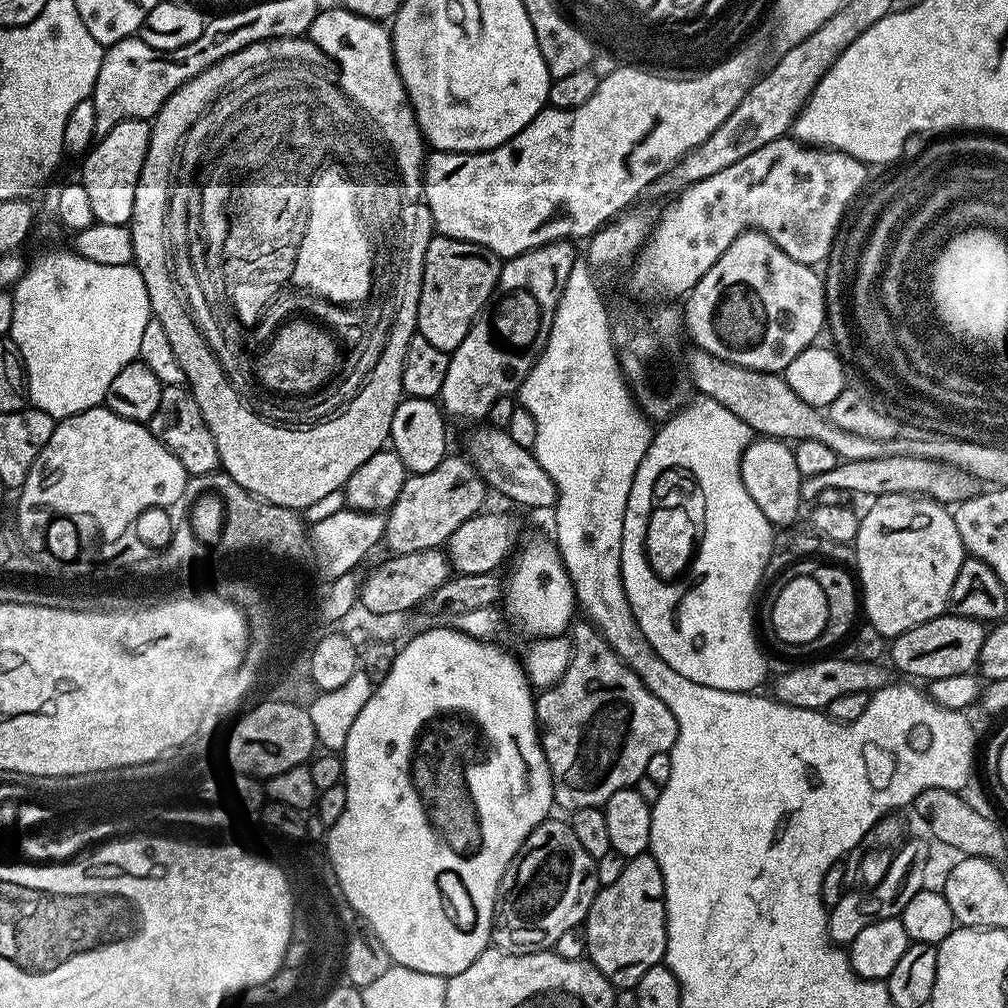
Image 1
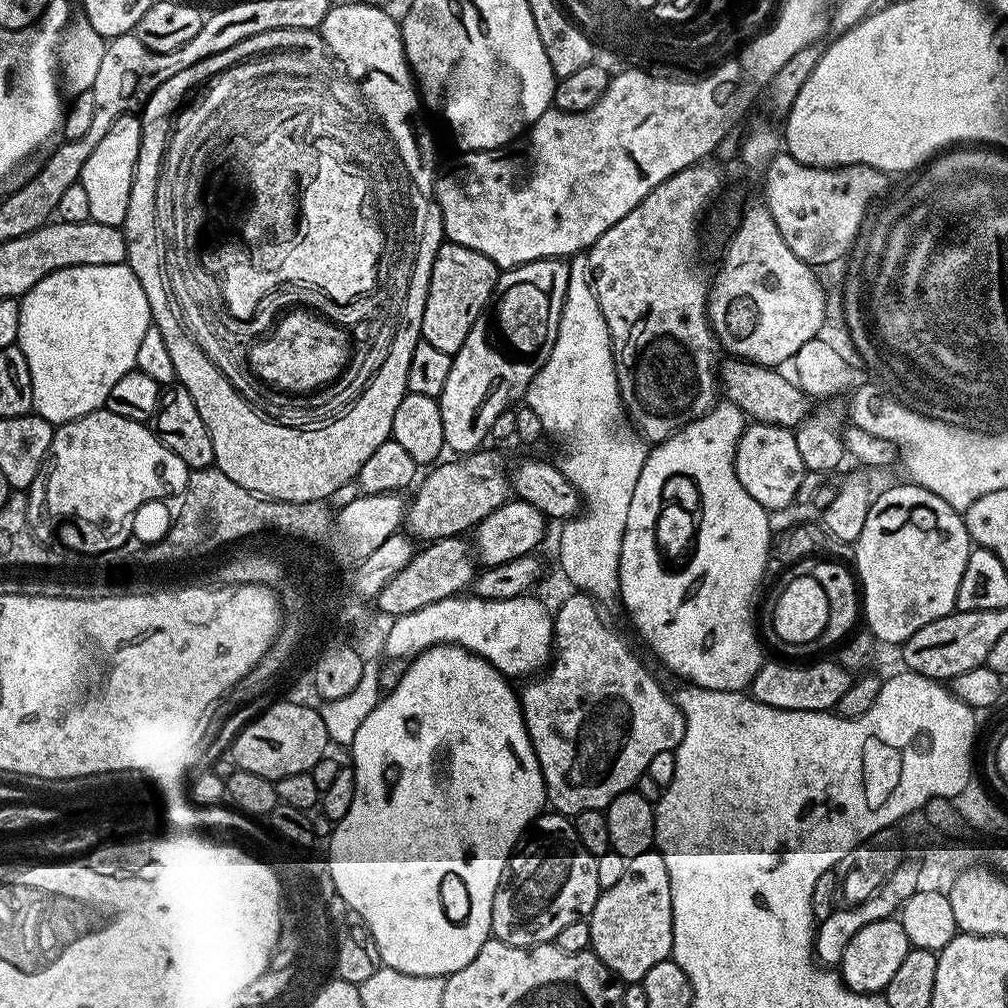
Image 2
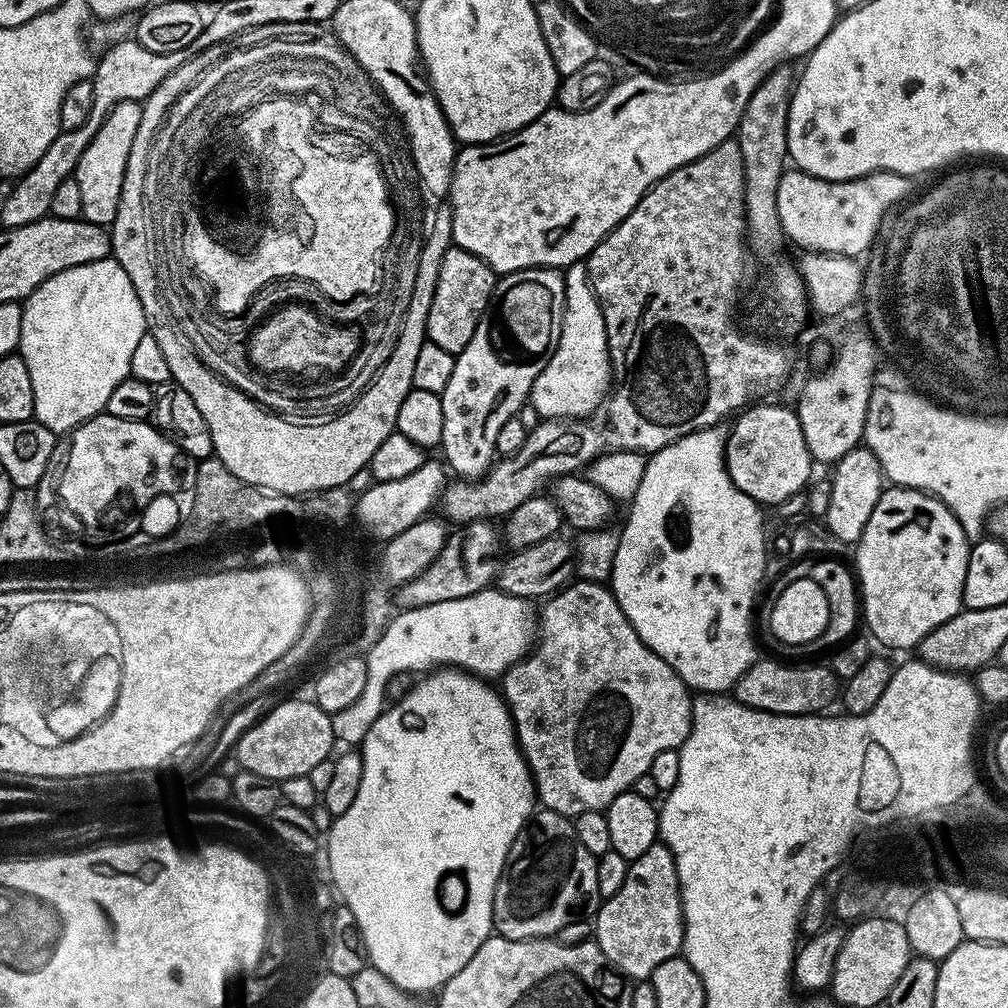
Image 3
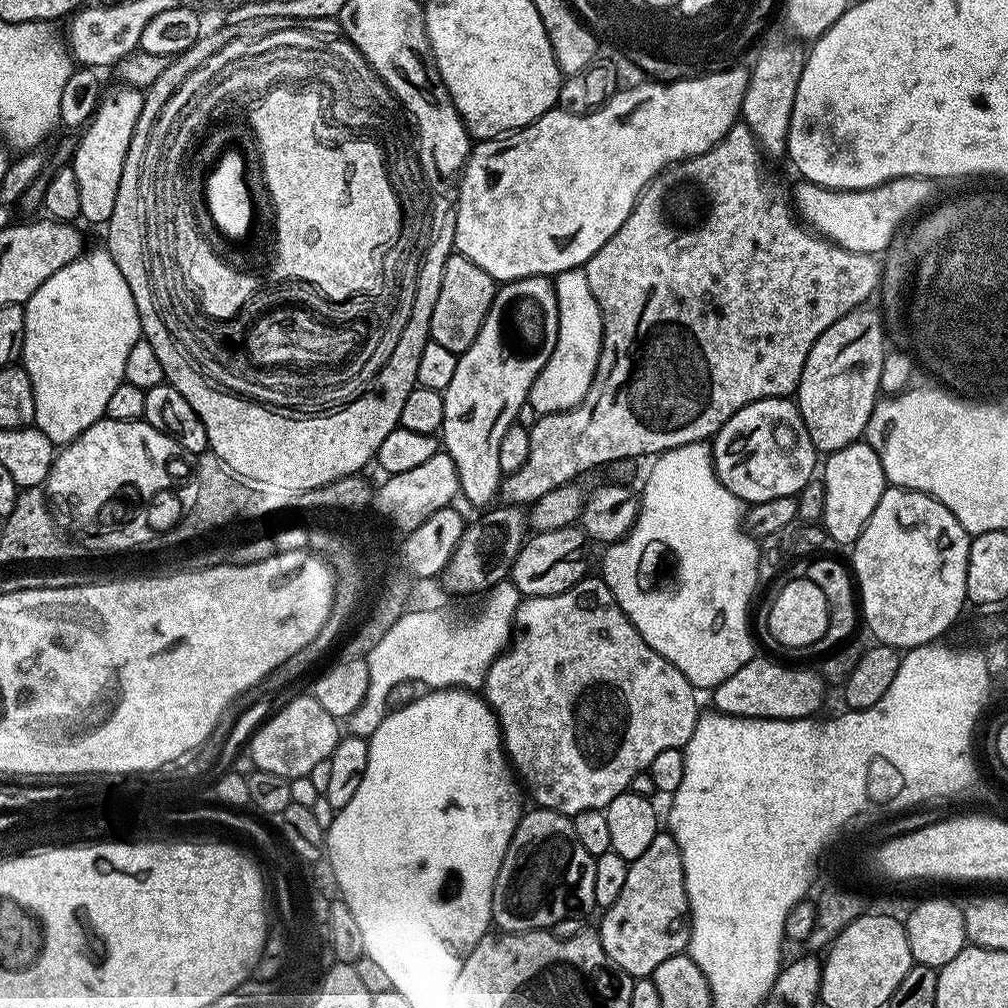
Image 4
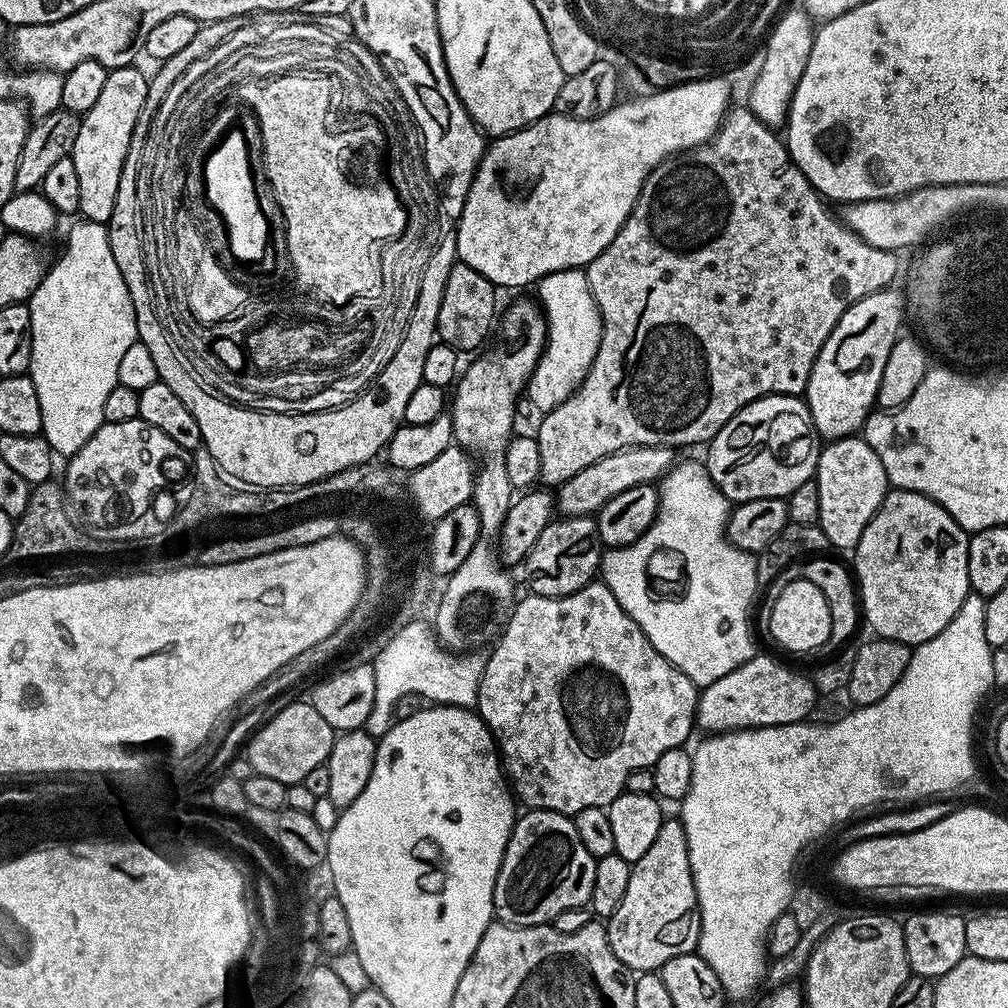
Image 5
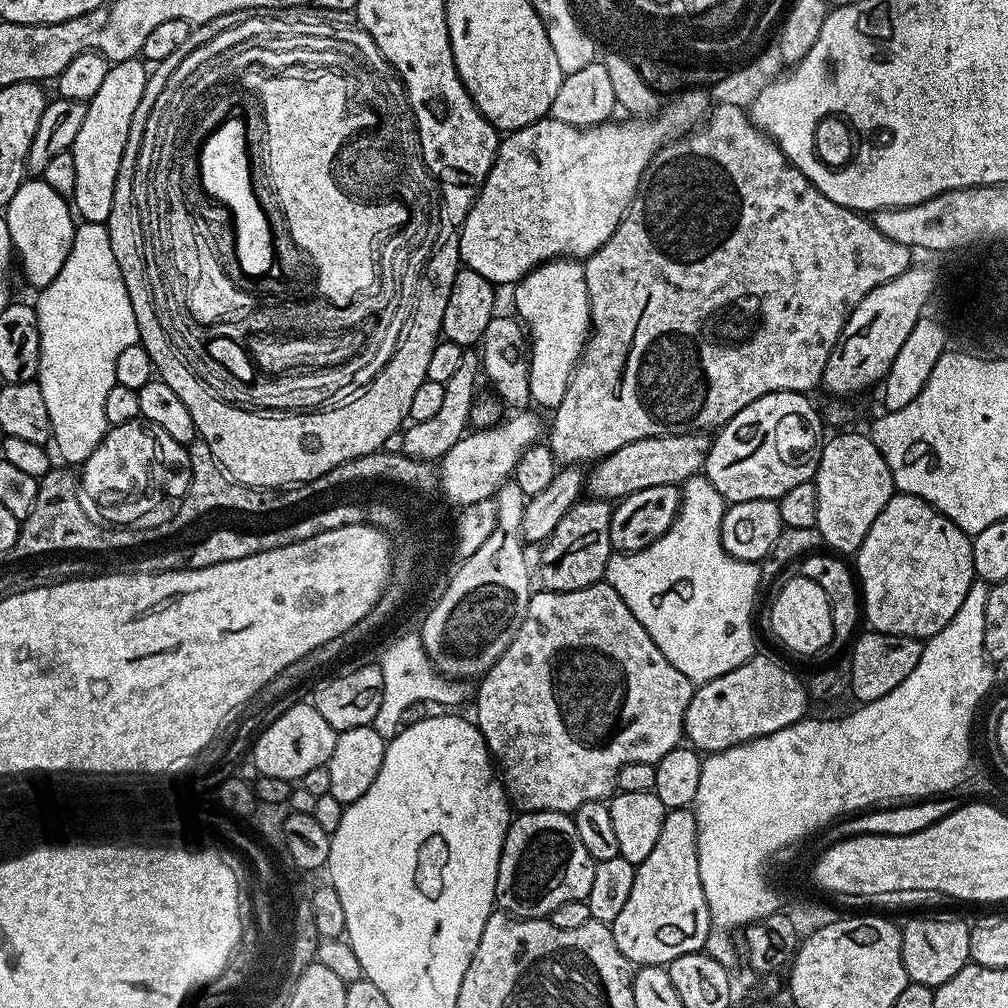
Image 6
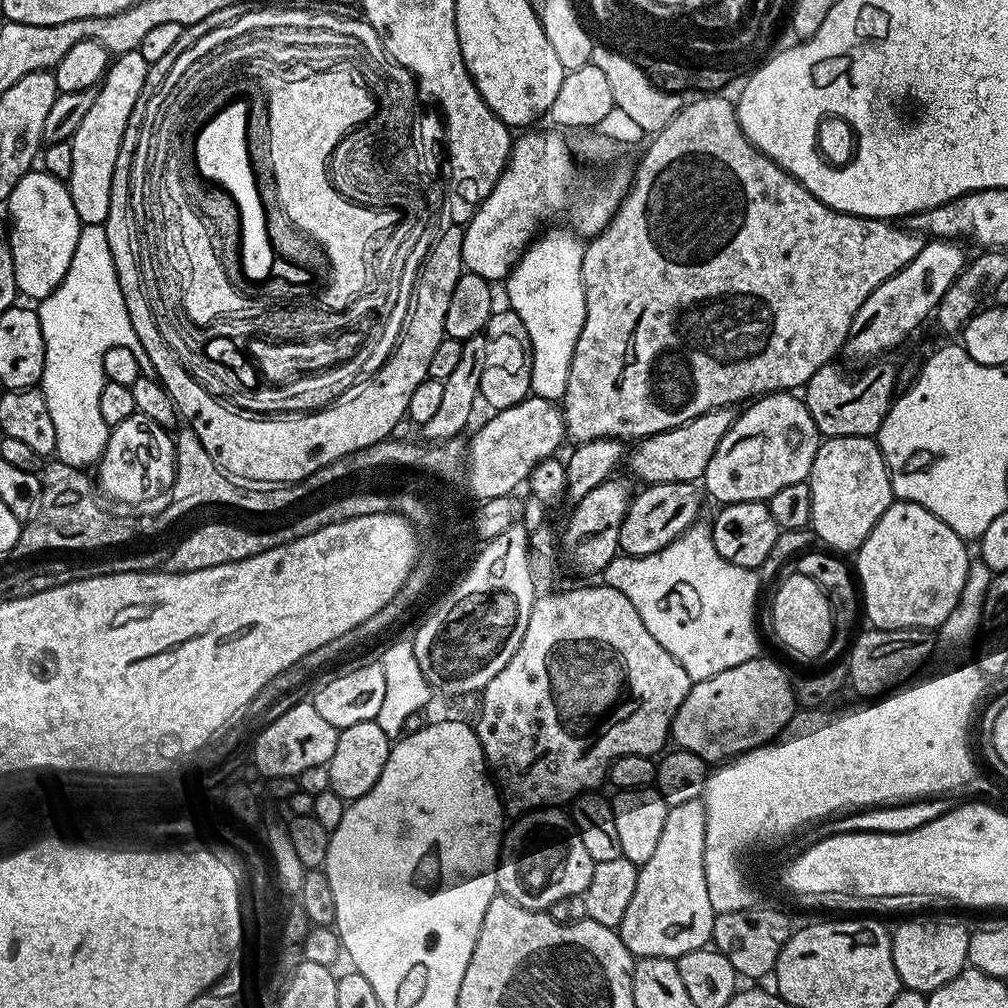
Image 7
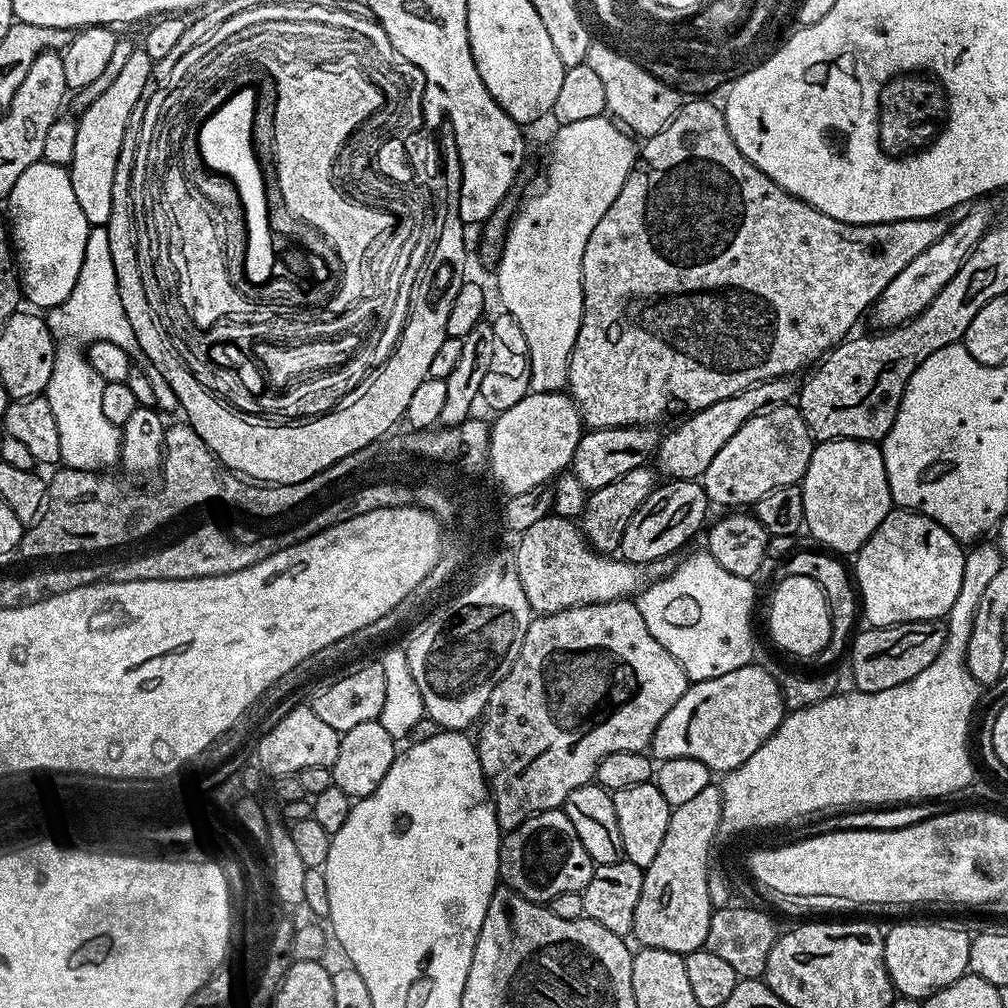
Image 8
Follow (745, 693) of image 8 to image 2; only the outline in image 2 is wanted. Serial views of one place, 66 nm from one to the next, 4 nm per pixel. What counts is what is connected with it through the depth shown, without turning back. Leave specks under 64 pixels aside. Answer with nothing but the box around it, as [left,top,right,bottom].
[750,658,854,713]

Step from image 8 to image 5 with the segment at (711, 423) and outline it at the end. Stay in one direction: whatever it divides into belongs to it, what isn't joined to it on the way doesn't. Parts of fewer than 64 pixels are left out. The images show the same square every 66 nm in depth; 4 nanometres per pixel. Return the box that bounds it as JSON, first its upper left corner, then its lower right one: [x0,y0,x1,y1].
[554,446,677,517]

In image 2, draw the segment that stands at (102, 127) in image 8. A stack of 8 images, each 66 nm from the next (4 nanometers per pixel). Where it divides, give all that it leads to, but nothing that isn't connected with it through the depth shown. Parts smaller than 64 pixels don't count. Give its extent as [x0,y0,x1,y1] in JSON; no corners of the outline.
[78,115,144,227]

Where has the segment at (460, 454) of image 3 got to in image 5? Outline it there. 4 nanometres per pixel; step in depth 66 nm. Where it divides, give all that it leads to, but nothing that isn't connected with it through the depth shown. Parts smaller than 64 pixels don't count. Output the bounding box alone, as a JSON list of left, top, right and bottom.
[434,299,548,654]

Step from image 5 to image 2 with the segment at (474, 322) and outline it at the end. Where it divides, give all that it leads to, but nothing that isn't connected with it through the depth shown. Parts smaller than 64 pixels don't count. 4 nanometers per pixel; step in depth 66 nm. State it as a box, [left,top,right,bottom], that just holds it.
[422,243,499,355]

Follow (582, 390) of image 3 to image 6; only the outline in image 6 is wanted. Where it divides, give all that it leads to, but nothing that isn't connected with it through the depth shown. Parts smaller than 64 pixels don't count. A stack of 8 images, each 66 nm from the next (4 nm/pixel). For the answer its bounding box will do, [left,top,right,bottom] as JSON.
[514,258,592,410]

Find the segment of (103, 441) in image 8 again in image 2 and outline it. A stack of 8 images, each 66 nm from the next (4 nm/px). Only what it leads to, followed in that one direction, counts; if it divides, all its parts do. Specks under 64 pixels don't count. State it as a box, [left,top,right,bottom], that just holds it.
[16,262,153,426]

